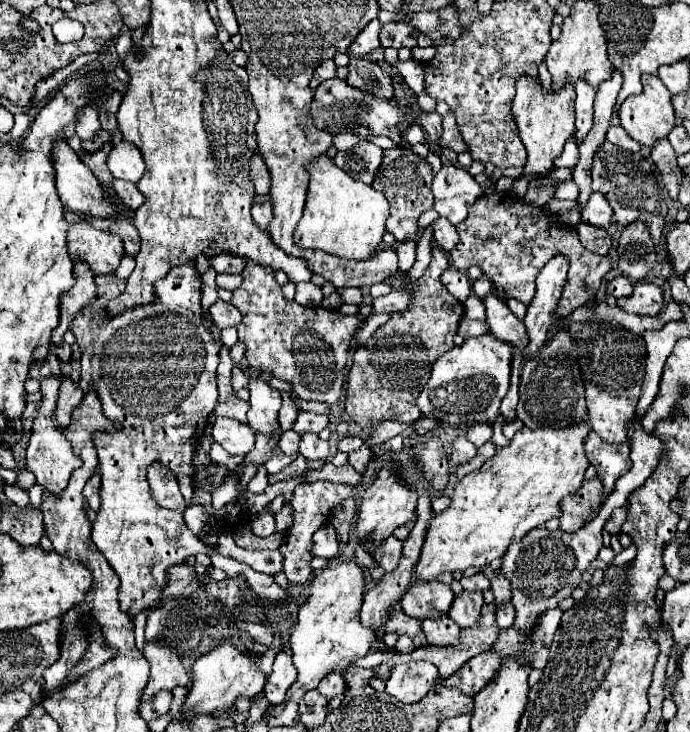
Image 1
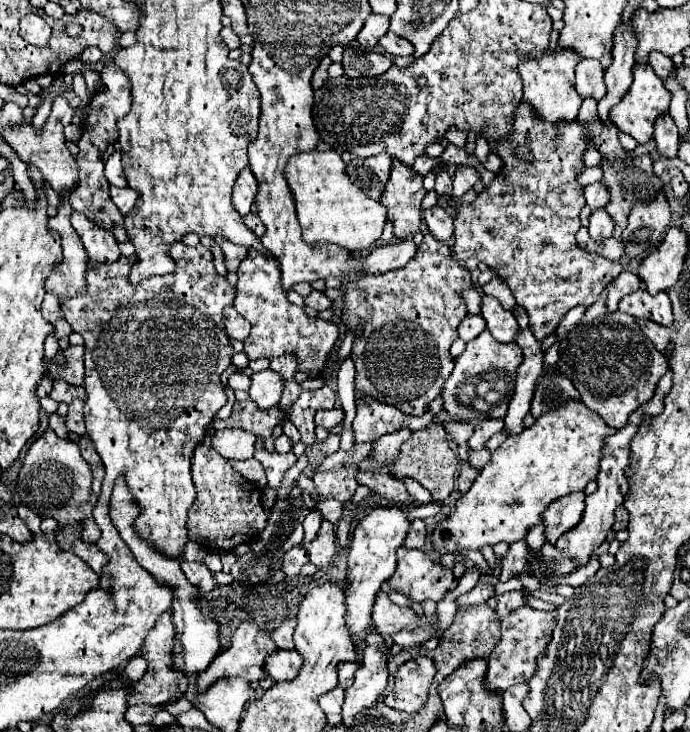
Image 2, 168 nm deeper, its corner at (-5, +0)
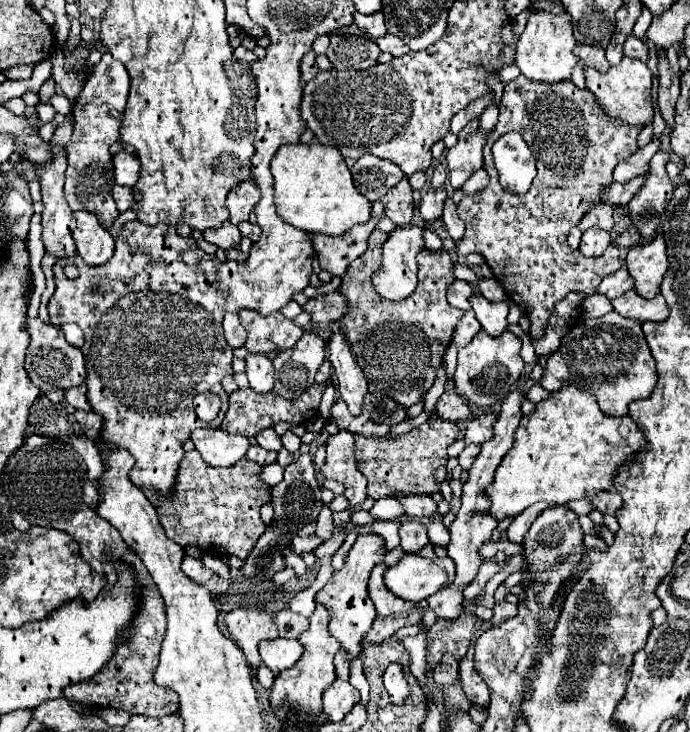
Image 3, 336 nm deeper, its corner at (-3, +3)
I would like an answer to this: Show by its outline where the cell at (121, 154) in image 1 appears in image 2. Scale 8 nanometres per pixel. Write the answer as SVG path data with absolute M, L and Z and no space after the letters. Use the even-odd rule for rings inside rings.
M115 150L115 152L109 156L109 160L107 160L107 164L105 164L105 176L107 176L109 184L113 184L113 186L119 186L119 188L125 188L125 186L127 186L121 150Z

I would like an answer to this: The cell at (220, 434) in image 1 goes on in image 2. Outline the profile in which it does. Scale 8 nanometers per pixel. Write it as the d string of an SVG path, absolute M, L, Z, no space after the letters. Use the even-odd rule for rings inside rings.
M221 428L215 430L211 446L223 456L223 458L237 458L247 460L253 458L255 436L247 430L235 430L235 428Z

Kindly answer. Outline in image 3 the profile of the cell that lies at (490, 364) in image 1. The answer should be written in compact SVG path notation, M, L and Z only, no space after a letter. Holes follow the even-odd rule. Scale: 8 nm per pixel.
M479 331L469 345L459 349L457 371L455 371L457 393L477 407L495 405L501 399L501 395L507 393L511 385L519 379L525 367L519 351L521 351L521 341L511 331L503 331L503 335L499 337L491 337L485 331Z

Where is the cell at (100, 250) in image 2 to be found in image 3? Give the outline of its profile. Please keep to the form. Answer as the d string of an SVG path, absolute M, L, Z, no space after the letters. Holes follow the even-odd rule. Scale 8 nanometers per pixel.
M75 211L77 229L73 231L73 239L77 245L77 253L89 265L101 265L111 259L115 253L115 241L107 229L99 225L95 215L89 211Z

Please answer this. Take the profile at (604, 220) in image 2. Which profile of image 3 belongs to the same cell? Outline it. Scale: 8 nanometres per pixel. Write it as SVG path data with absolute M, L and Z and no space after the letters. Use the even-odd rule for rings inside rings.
M589 229L583 233L581 237L581 245L579 251L587 257L599 257L605 253L605 249L611 245L611 235L603 229Z

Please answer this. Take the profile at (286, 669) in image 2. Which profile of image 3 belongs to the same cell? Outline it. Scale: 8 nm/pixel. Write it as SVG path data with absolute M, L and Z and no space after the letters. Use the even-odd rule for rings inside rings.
M273 639L273 641L263 641L259 643L259 653L263 663L275 673L279 675L281 671L289 669L295 661L299 661L299 657L303 655L303 645L297 639Z

